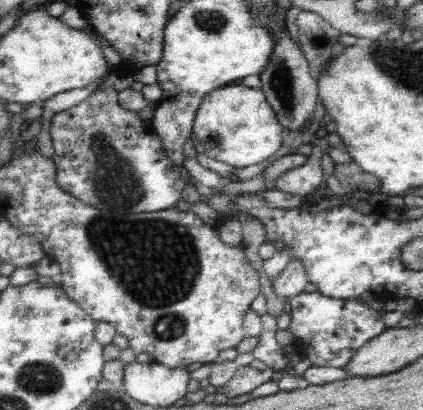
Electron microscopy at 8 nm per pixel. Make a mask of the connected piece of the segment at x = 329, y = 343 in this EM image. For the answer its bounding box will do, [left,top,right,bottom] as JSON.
[290,290,388,368]

